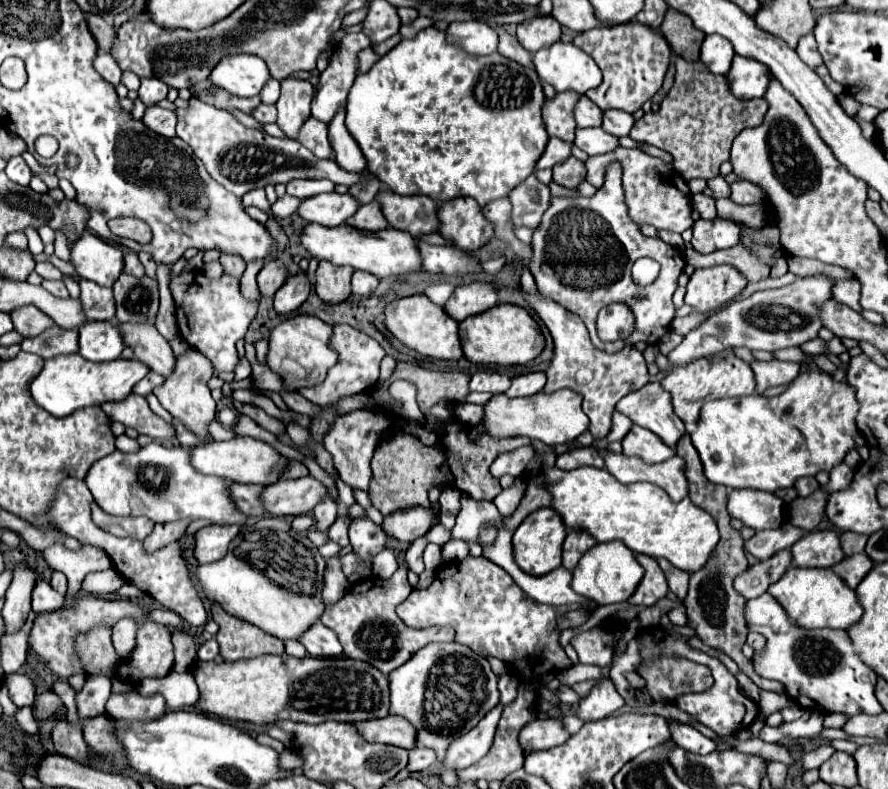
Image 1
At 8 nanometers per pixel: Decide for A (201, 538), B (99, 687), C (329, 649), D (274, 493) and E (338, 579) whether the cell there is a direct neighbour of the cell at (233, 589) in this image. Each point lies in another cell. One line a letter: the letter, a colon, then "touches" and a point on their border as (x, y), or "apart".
A: touches (226, 551)
B: apart
C: touches (307, 628)
D: touches (276, 516)
E: touches (323, 583)

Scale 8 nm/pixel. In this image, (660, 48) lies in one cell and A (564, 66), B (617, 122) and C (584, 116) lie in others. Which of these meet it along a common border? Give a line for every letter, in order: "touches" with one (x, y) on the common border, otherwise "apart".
A: touches (594, 62)
B: touches (619, 109)
C: touches (593, 102)

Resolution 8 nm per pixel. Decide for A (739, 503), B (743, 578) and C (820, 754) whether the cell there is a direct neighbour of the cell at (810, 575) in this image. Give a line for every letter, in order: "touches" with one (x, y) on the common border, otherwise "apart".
A: apart
B: touches (779, 578)
C: apart

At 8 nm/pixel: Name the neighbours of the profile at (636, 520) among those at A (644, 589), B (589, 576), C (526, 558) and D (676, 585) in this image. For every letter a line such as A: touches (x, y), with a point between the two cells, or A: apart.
A: touches (648, 555)
B: touches (619, 541)
C: touches (560, 516)
D: touches (674, 566)

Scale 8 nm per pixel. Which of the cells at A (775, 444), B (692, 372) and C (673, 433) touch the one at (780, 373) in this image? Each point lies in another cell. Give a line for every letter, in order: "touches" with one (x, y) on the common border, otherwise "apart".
A: touches (795, 378)
B: touches (753, 376)
C: apart

